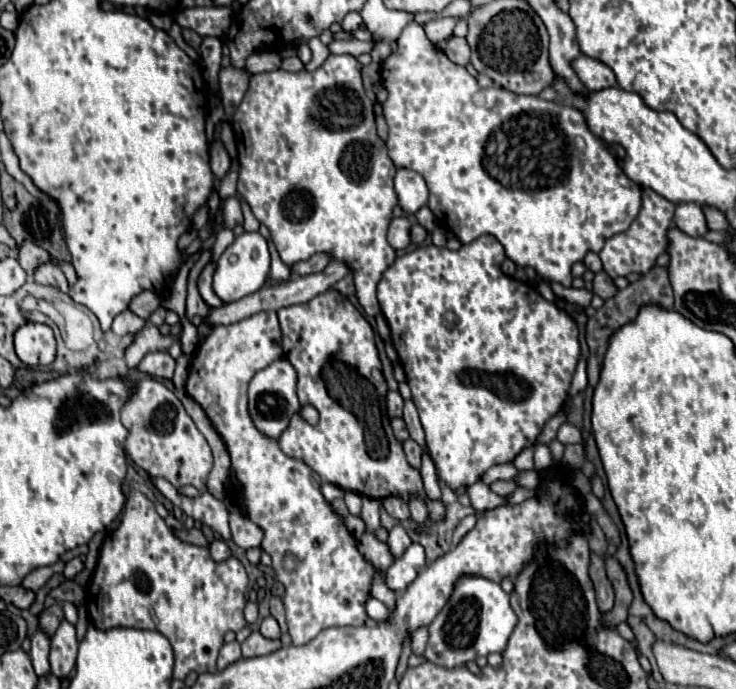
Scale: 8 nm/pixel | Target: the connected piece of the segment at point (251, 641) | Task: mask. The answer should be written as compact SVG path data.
M252 632L244 642L242 642L242 656L244 658L254 658L254 656L264 656L282 646L280 640L270 640L264 638L260 632Z

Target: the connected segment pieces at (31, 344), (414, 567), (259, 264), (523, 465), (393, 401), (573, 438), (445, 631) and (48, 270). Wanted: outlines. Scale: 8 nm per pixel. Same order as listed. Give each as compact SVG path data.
M28 322L20 326L14 334L14 346L16 346L18 358L28 368L50 366L56 358L54 334L46 324Z
M410 544L404 556L400 560L394 560L394 564L386 570L386 586L392 592L404 590L424 568L424 560L424 548L420 544Z
M244 232L218 258L214 272L214 292L218 294L220 300L234 302L262 288L268 274L270 274L270 252L266 240L258 232Z
M534 446L522 450L516 458L514 458L514 466L518 470L534 470L534 460L532 460L532 452L534 452Z
M398 390L388 392L386 404L388 404L388 414L390 416L402 416L402 396L400 396Z
M564 422L558 430L558 440L562 444L576 444L576 442L582 442L582 436L580 436L580 430L574 424Z
M466 574L454 584L448 604L438 612L434 622L428 626L428 644L424 658L442 668L466 666L480 656L502 652L516 626L516 614L510 608L510 596L500 588L498 582L482 576Z
M44 264L44 266L40 266L40 268L36 270L36 274L34 274L34 280L36 280L38 284L44 284L44 286L56 286L60 292L68 294L68 282L66 282L64 274L60 272L60 268L54 266L54 264Z

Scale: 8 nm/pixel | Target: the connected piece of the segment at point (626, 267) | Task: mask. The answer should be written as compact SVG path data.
M642 188L642 208L640 208L638 218L632 222L632 226L626 232L620 232L620 234L612 236L610 240L606 240L604 248L600 250L604 272L610 278L628 276L632 272L646 274L654 266L656 258L662 252L666 252L666 246L668 246L666 230L672 224L674 210L676 210L676 206L672 202L668 202L662 196L658 196L656 192L650 192L650 188Z

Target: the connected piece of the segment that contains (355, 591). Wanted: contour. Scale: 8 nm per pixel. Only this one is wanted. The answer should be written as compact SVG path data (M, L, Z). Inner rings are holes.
M258 312L236 324L216 326L204 338L204 342L200 342L192 358L190 376L186 380L186 392L196 404L202 406L202 410L210 418L216 434L220 436L230 454L230 472L236 474L236 482L238 486L242 486L238 504L246 510L248 518L264 532L260 548L272 556L272 568L276 572L276 578L286 588L282 600L286 608L288 632L292 636L294 646L302 646L310 642L310 636L316 636L324 628L362 626L366 622L368 616L364 612L364 602L370 598L374 566L362 558L362 554L356 548L354 536L344 526L344 520L332 510L330 502L326 502L326 498L322 496L320 476L314 470L310 470L304 462L286 456L280 450L278 442L270 440L268 436L262 436L262 432L258 432L258 428L254 428L254 422L250 420L246 394L248 382L258 370L266 368L276 358L282 358L282 332L276 312ZM286 556L296 558L294 570L282 570L282 560Z

